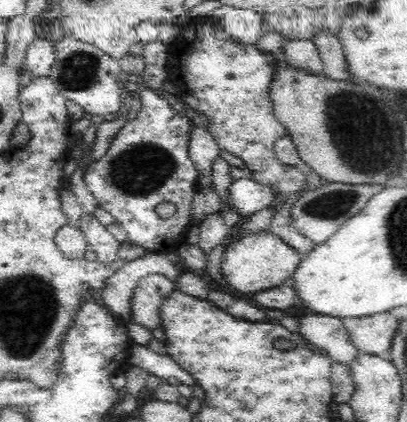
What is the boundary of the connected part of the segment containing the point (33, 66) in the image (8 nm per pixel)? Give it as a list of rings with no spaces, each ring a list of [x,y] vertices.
[[[41,33],[27,46],[24,65],[33,77],[49,77],[55,60],[54,42]]]

